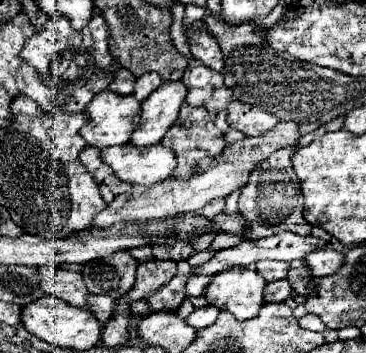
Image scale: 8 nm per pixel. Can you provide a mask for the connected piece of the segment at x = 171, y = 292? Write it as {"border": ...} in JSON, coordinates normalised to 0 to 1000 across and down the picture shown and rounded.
{"border":[[[511,739],[486,745],[486,773],[470,793],[440,816],[440,827],[423,827],[407,839],[407,850],[380,850],[363,861],[358,890],[363,895],[396,895],[413,884],[478,884],[489,861],[505,850],[505,807],[514,785],[525,776]]]}

